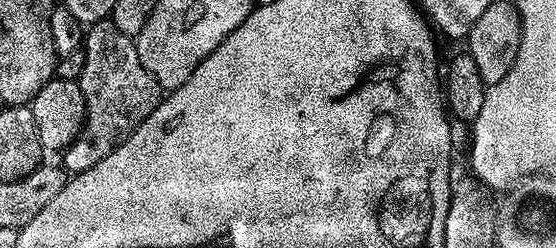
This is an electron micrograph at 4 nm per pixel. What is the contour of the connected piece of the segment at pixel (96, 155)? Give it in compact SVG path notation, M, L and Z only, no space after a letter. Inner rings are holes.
M106 18L88 25L85 33L85 61L79 81L85 99L85 126L76 142L63 153L66 173L91 170L95 162L103 162L153 113L163 99L163 89L139 62L139 50L134 37L123 34L112 19Z

